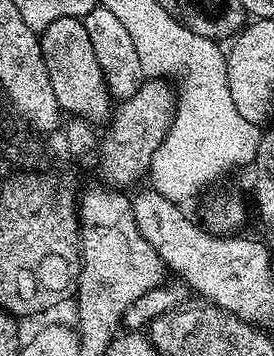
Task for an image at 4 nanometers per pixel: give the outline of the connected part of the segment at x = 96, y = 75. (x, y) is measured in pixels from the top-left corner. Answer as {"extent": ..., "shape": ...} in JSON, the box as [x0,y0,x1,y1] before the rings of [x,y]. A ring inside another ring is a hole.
{"extent":[38,16,113,126],"shape":[[[78,16],[57,18],[57,22],[49,22],[49,26],[38,33],[38,38],[49,83],[53,85],[53,95],[60,109],[87,120],[92,126],[106,125],[113,116],[113,97],[107,91],[101,66],[97,64],[97,54],[93,54],[93,42],[89,42],[89,30],[85,30],[82,19]]]}

